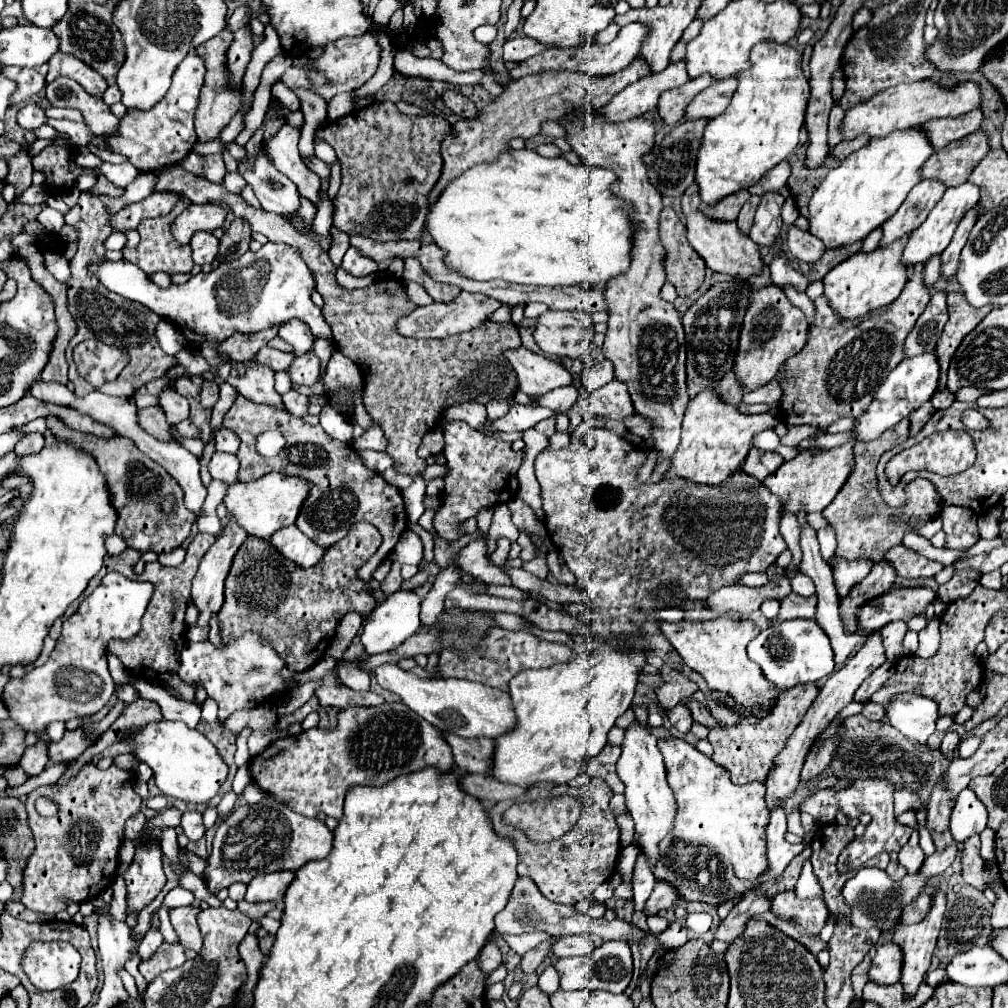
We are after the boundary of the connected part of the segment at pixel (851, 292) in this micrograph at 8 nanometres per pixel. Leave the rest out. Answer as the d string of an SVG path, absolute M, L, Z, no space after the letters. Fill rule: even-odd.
M908 236L886 248L876 248L870 254L858 252L858 254L850 256L846 262L832 268L824 276L824 280L822 280L824 296L828 298L828 304L838 318L856 320L876 308L888 306L890 302L894 302L900 296L900 292L904 290L904 286L908 282L908 268L900 262L906 240L908 240Z

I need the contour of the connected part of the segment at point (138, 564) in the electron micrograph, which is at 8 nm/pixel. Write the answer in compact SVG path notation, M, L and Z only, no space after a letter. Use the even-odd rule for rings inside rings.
M198 532L194 536L194 540L190 542L188 550L186 550L186 560L180 566L176 566L176 568L166 568L160 562L142 562L140 560L142 552L138 552L134 548L126 548L120 556L106 556L102 570L90 580L90 584L84 590L82 598L78 598L78 602L80 602L86 596L90 596L90 592L98 586L100 578L108 570L116 570L116 572L120 572L120 574L124 574L124 576L128 576L132 580L152 582L156 590L154 590L154 596L150 600L150 606L148 606L148 610L144 614L140 634L134 636L132 640L112 640L110 646L108 646L108 650L122 660L124 668L128 668L134 678L146 678L146 680L154 680L158 684L164 684L166 688L172 690L172 694L176 698L190 700L190 702L194 702L198 706L202 706L202 702L196 700L196 688L190 686L188 682L182 682L182 678L178 678L178 666L180 666L182 646L186 644L186 622L184 622L184 614L186 614L188 600L190 600L192 578L196 576L198 564L202 560L202 556L208 552L208 548L214 544L214 540L216 540L216 536ZM150 668L154 668L154 672L144 672L144 670L150 670Z

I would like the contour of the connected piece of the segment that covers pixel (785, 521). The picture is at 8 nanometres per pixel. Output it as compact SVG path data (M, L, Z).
M783 514L780 519L779 530L793 556L793 560L787 567L788 578L791 580L798 574L798 566L800 566L802 560L802 551L799 544L801 526L795 516Z

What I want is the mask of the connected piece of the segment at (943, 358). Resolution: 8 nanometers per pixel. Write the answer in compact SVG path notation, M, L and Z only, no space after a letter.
M950 292L948 294L948 312L950 312L950 320L944 326L944 332L936 344L936 352L938 352L938 362L940 362L940 378L938 378L938 390L946 388L946 370L950 364L950 358L954 356L956 348L960 346L960 342L964 340L964 336L968 332L972 332L980 320L992 310L992 306L984 306L984 308L974 308L966 302L962 292Z

